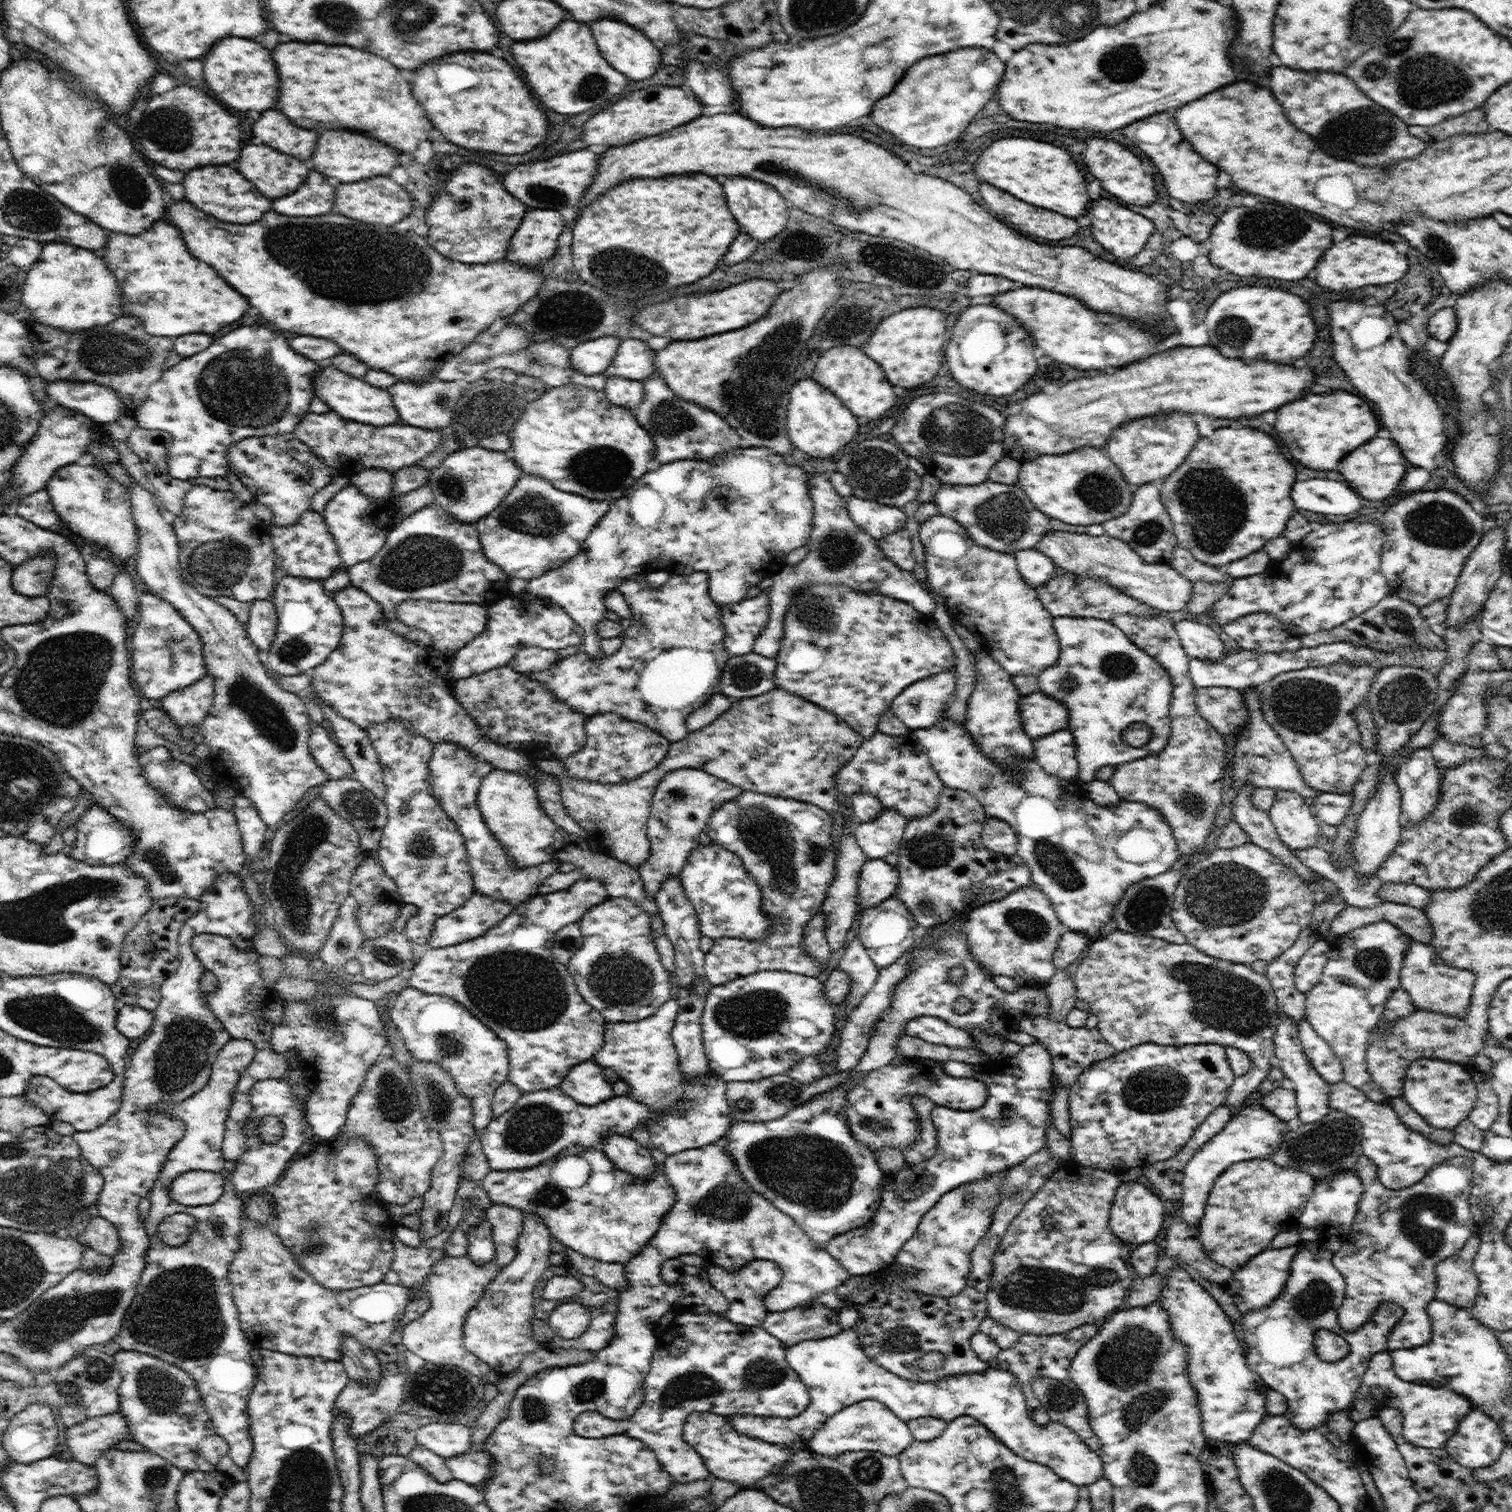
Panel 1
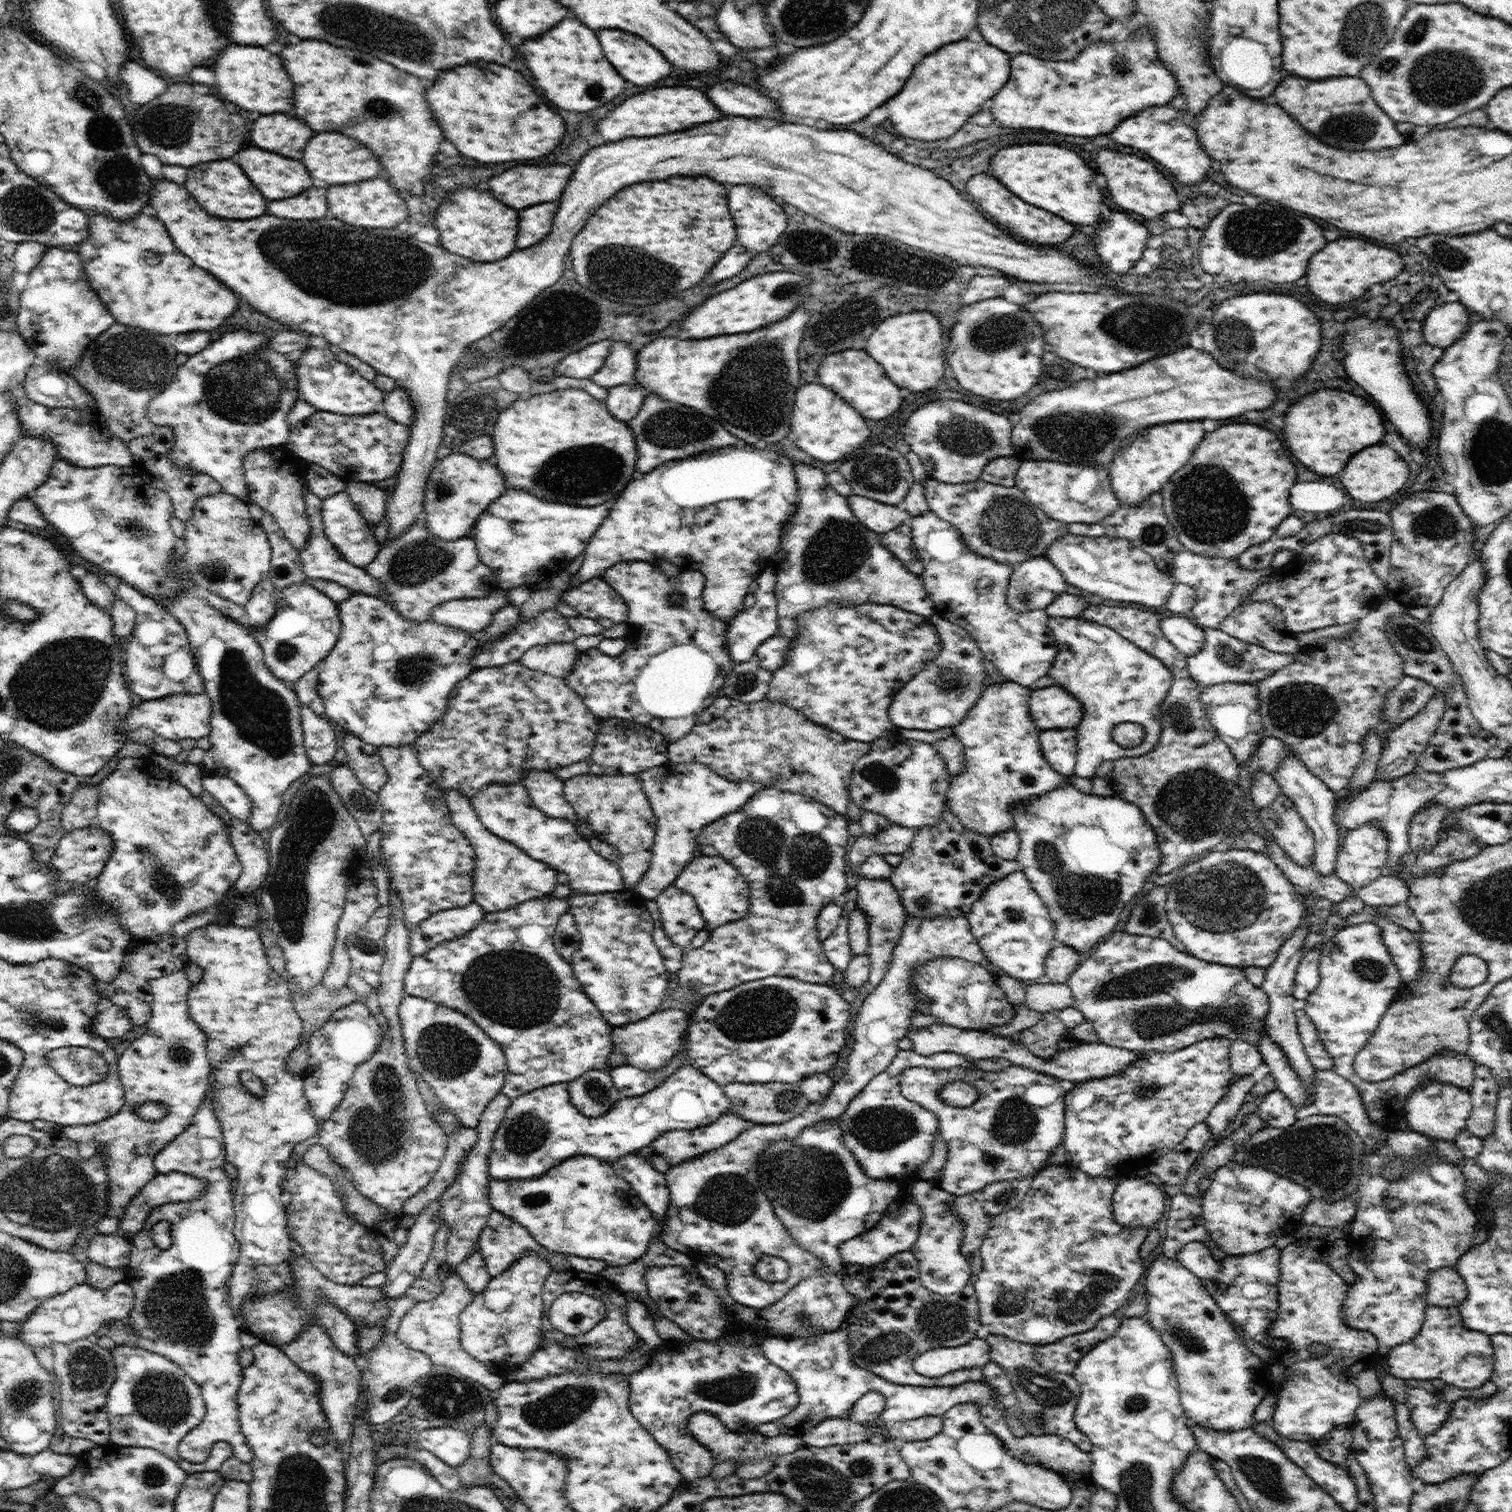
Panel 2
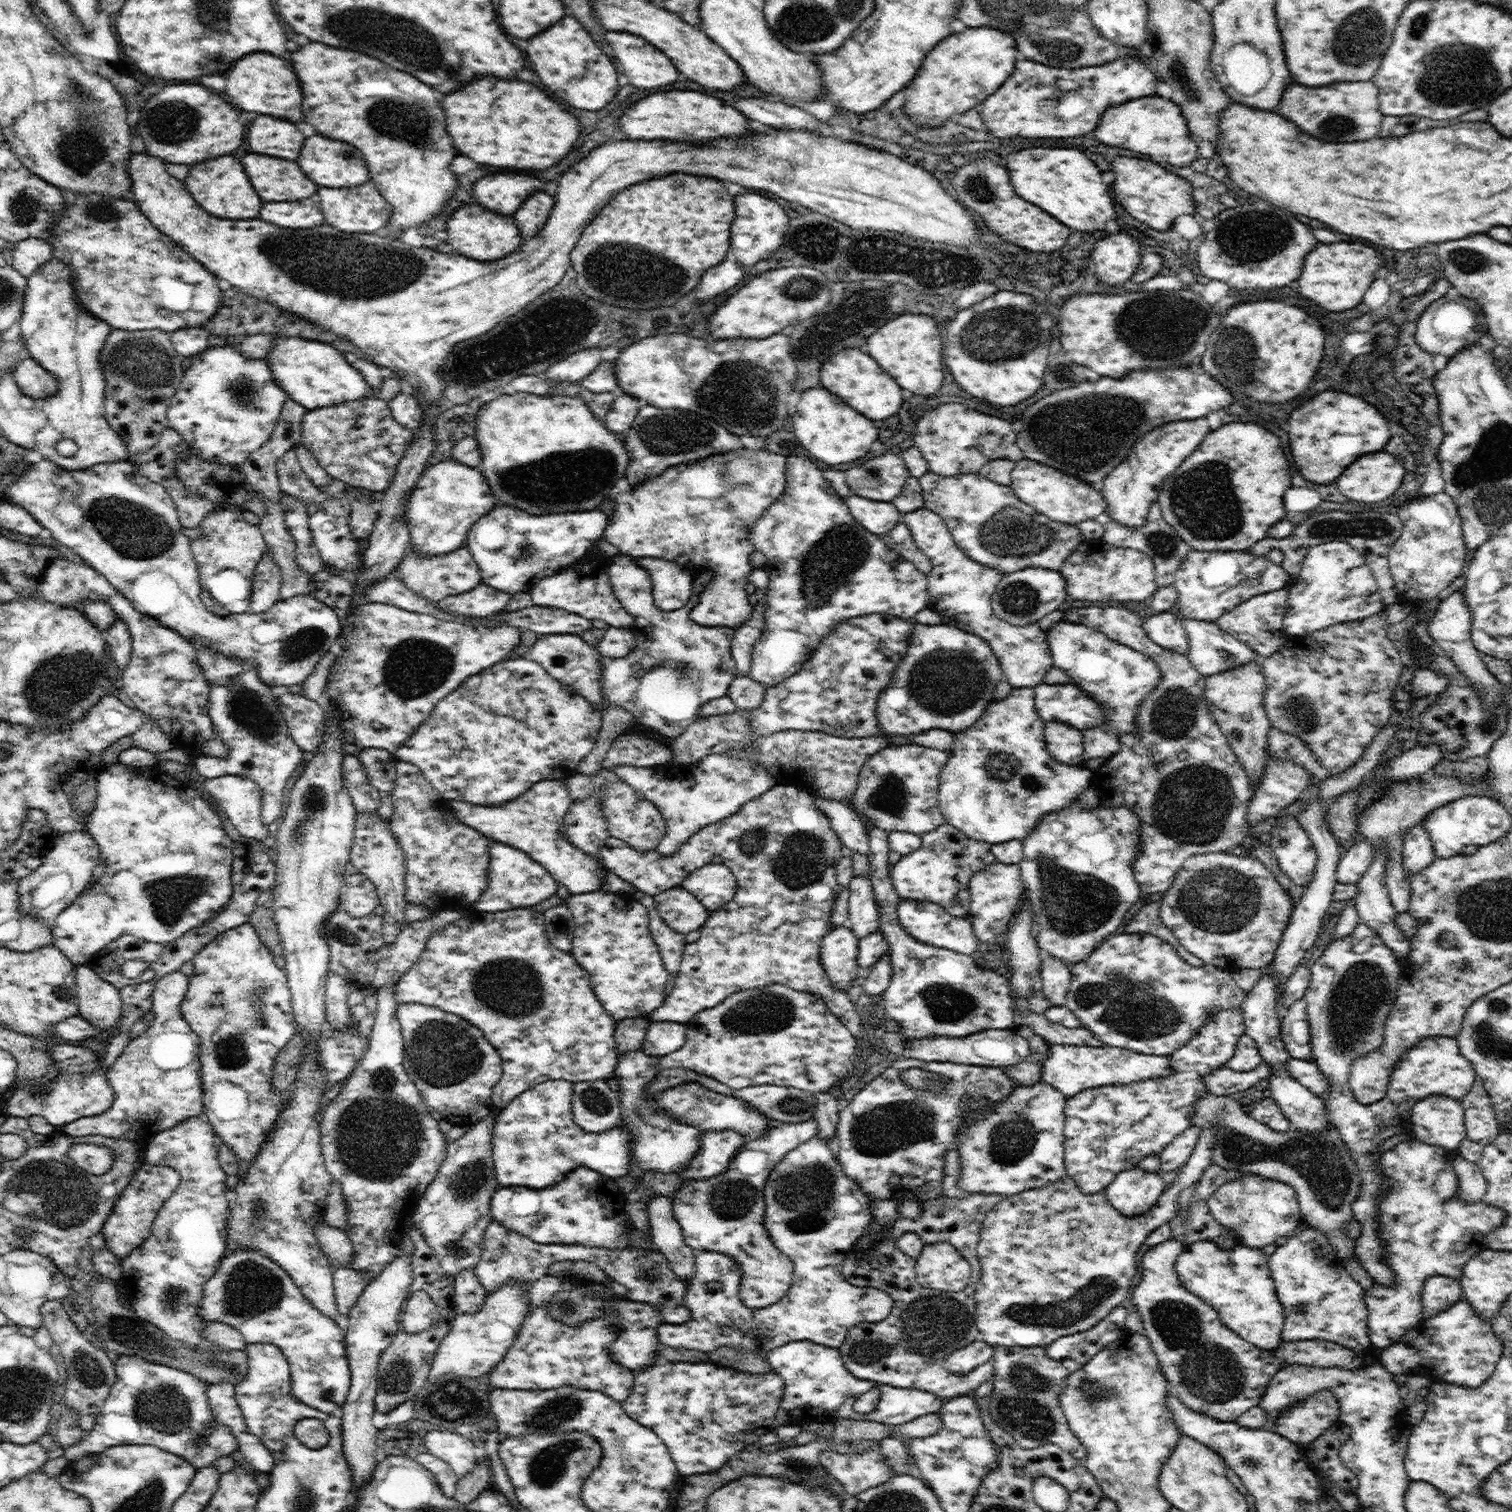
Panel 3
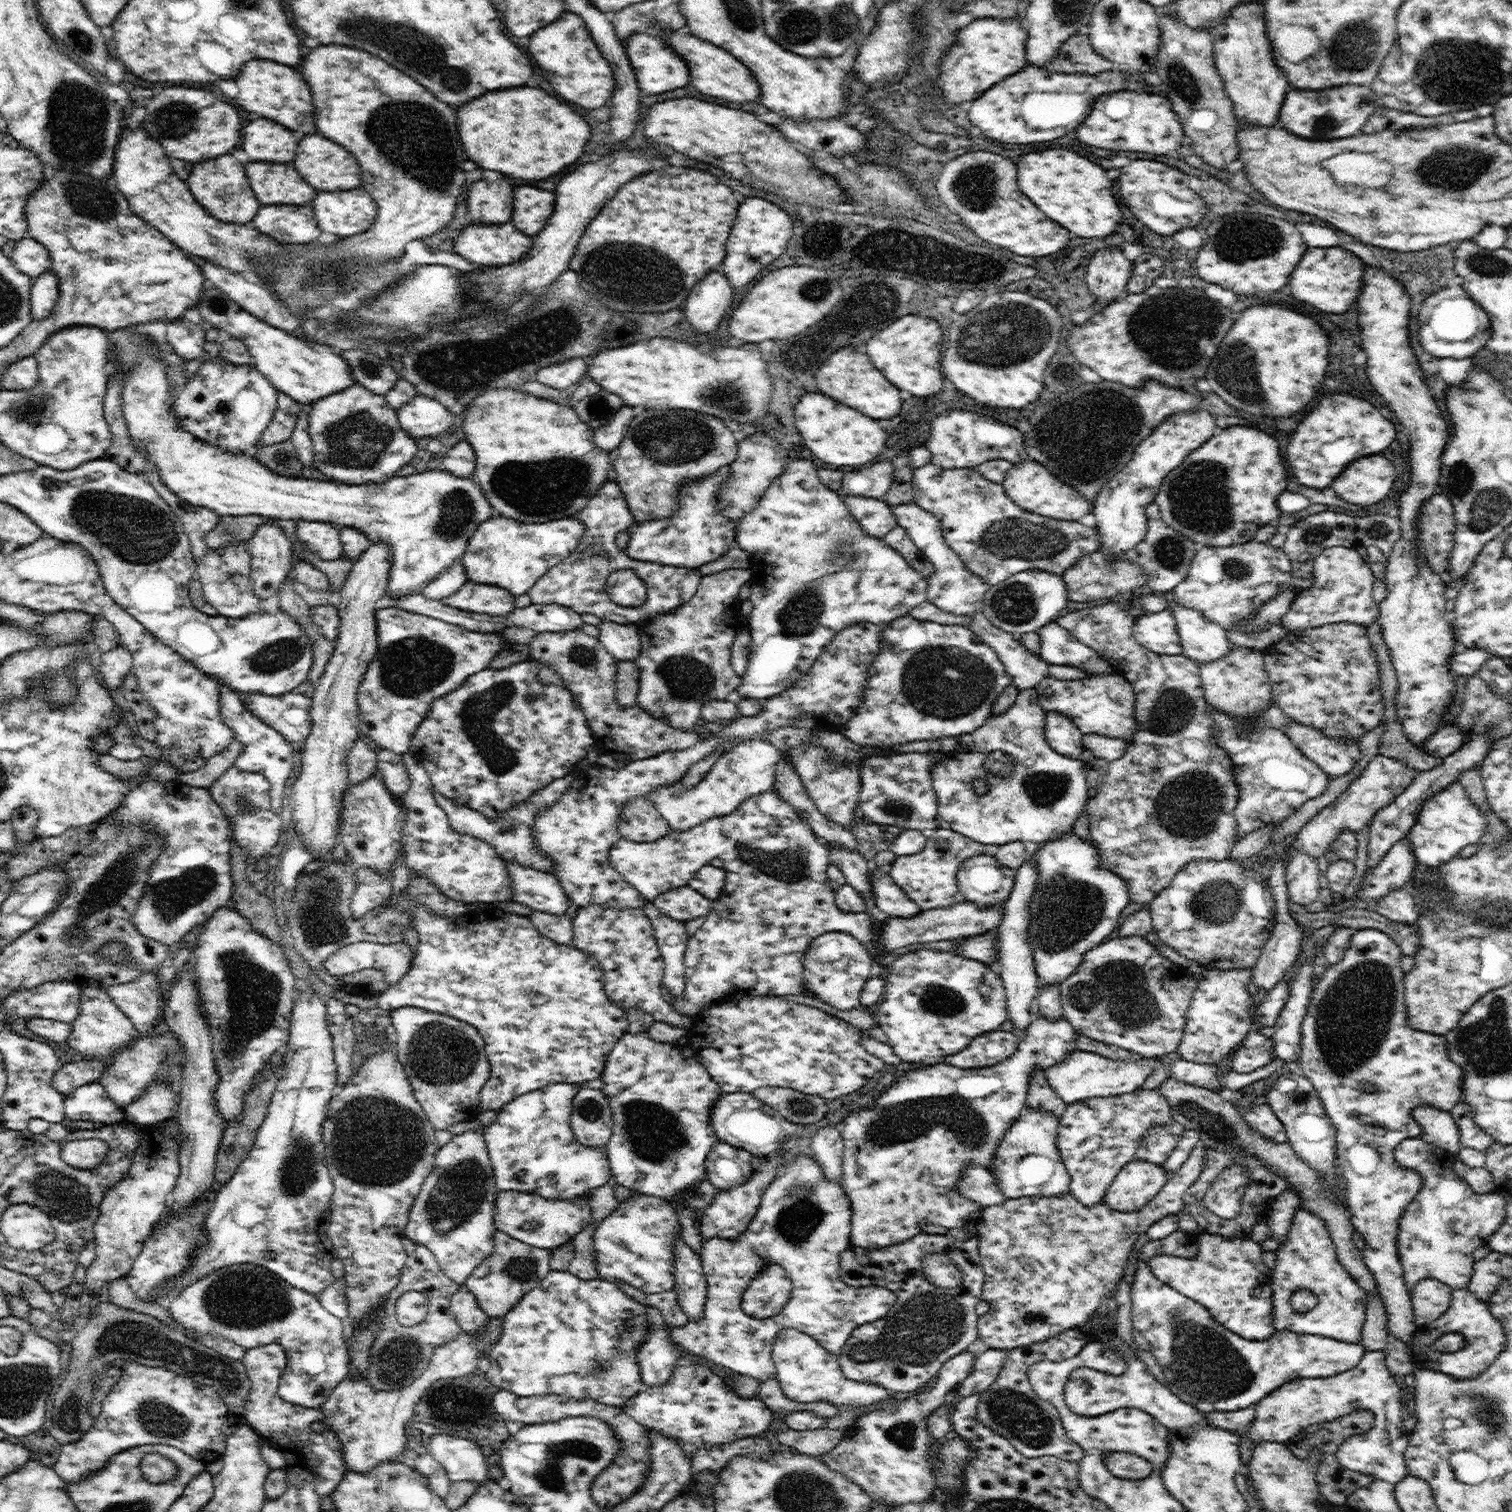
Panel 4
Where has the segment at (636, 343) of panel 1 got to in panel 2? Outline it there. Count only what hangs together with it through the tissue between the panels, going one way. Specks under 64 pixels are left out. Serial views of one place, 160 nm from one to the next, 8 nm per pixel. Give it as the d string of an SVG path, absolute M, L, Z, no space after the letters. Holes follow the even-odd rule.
M627 342L613 343L604 364L590 379L607 389L634 383L637 353Z

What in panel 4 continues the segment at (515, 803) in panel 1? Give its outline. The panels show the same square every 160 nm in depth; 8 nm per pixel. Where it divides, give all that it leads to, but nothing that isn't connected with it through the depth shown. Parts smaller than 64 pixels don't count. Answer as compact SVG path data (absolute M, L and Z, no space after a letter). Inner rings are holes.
M570 772L564 778L550 782L550 784L547 784L545 787L537 790L533 795L530 795L526 802L522 802L520 805L505 810L493 819L488 818L485 814L482 814L482 812L459 804L451 798L446 798L435 790L433 790L433 795L437 803L444 809L450 821L450 826L455 831L489 842L498 851L498 854L505 862L517 862L522 866L532 867L542 872L553 872L555 862L539 849L538 843L533 839L532 829L537 817L537 812L541 810L541 808L552 806L555 802L558 802L558 799L565 794L569 786L573 784L575 777L576 772Z

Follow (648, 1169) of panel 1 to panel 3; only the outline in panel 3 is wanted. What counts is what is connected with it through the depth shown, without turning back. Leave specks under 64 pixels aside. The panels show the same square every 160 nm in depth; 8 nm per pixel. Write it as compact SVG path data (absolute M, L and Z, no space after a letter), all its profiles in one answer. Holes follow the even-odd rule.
M651 1196L647 1211L653 1248L664 1254L675 1274L689 1284L694 1276L695 1256L684 1242L682 1229L673 1213L672 1199Z

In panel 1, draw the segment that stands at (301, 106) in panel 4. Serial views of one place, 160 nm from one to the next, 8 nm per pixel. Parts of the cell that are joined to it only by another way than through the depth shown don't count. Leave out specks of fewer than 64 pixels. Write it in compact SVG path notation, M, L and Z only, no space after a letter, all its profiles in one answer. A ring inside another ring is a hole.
M224 38L210 48L210 54L202 58L204 80L218 102L224 102L238 110L268 110L278 100L278 70L272 54L258 42L248 38Z

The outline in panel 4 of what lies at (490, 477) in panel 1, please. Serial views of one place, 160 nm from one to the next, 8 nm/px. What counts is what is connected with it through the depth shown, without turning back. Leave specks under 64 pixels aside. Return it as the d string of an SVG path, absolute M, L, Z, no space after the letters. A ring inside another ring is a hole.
M138 325L114 330L114 342L109 347L109 362L105 366L108 375L116 368L125 370L126 384L123 386L123 415L137 447L147 454L151 466L155 466L162 484L174 492L178 498L192 506L204 506L220 516L247 516L276 518L310 522L329 522L340 526L351 526L366 534L366 538L378 544L386 542L392 552L387 595L396 600L414 591L422 591L423 586L440 572L449 569L466 552L468 540L481 522L491 518L492 506L482 494L482 490L471 478L458 478L446 470L428 470L410 476L394 476L384 483L346 485L338 480L328 480L316 473L303 476L284 476L272 472L265 464L260 464L252 453L228 452L219 446L208 444L196 438L191 432L182 430L178 424L173 402L169 396L167 366L161 360L154 338L138 332Z

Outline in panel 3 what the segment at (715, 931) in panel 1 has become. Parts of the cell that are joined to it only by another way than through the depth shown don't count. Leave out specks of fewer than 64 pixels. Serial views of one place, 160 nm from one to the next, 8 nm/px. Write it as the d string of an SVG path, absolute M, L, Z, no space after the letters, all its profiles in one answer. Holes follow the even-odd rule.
M706 863L693 870L679 886L693 894L710 913L728 904L737 891L736 877L724 863Z

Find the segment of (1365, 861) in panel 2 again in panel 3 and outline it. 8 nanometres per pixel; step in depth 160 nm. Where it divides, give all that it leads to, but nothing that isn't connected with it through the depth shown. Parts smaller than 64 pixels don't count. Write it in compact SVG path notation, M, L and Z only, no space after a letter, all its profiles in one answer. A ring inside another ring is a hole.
M1356 840L1356 844L1351 846L1339 860L1337 881L1344 884L1357 883L1367 873L1374 857L1375 845Z

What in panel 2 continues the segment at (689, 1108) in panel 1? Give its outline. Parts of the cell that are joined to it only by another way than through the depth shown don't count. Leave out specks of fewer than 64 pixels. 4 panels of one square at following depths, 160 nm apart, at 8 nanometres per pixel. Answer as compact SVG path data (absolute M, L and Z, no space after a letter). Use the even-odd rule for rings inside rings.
M674 1007L667 1009L650 1014L650 1017L642 1021L612 1028L613 1050L619 1050L625 1056L625 1064L654 1072L664 1068L665 1063L681 1050L684 1033L688 1030L689 1016L683 1010L674 1010ZM726 1111L716 1122L693 1129L669 1130L649 1145L668 1165L675 1165L727 1145L750 1124L734 1111Z

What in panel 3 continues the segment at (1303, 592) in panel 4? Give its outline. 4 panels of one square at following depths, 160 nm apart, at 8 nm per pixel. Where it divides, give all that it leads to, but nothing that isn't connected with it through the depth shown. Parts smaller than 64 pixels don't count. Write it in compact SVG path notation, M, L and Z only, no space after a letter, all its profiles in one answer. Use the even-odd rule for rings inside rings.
M1346 542L1314 546L1303 558L1299 575L1285 584L1288 593L1283 627L1288 635L1304 635L1334 624L1364 620L1385 610L1376 579L1365 558Z

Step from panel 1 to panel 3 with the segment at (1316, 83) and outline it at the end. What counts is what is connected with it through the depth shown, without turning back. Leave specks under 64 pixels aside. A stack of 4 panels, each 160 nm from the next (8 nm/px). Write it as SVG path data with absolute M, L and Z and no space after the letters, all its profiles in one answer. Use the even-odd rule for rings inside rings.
M1373 79L1362 82L1333 82L1322 88L1292 84L1286 86L1276 112L1292 120L1304 132L1318 136L1320 140L1328 140L1332 126L1332 142L1362 142L1378 136L1383 117L1378 95L1379 90Z

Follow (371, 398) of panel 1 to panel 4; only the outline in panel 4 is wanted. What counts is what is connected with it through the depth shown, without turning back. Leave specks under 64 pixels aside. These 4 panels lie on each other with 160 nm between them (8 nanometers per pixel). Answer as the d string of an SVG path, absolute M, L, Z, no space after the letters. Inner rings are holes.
M205 279L205 289L197 304L202 318L217 328L224 337L240 339L250 351L253 364L278 390L299 402L302 406L346 390L356 383L350 365L341 352L315 340L306 340L285 330L274 328L246 312L225 292Z

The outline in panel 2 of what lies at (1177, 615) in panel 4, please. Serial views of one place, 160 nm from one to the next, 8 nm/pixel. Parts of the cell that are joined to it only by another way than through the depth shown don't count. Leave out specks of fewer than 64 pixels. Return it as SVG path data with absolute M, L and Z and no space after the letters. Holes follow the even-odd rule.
M1206 626L1203 627L1203 630L1207 632L1203 649L1198 654L1187 657L1187 667L1190 676L1201 687L1224 684L1225 682L1260 684L1262 680L1268 678L1273 672L1285 666L1290 666L1297 660L1295 654L1275 653L1262 648L1260 645L1250 644L1249 642L1230 636L1224 631L1211 630Z

